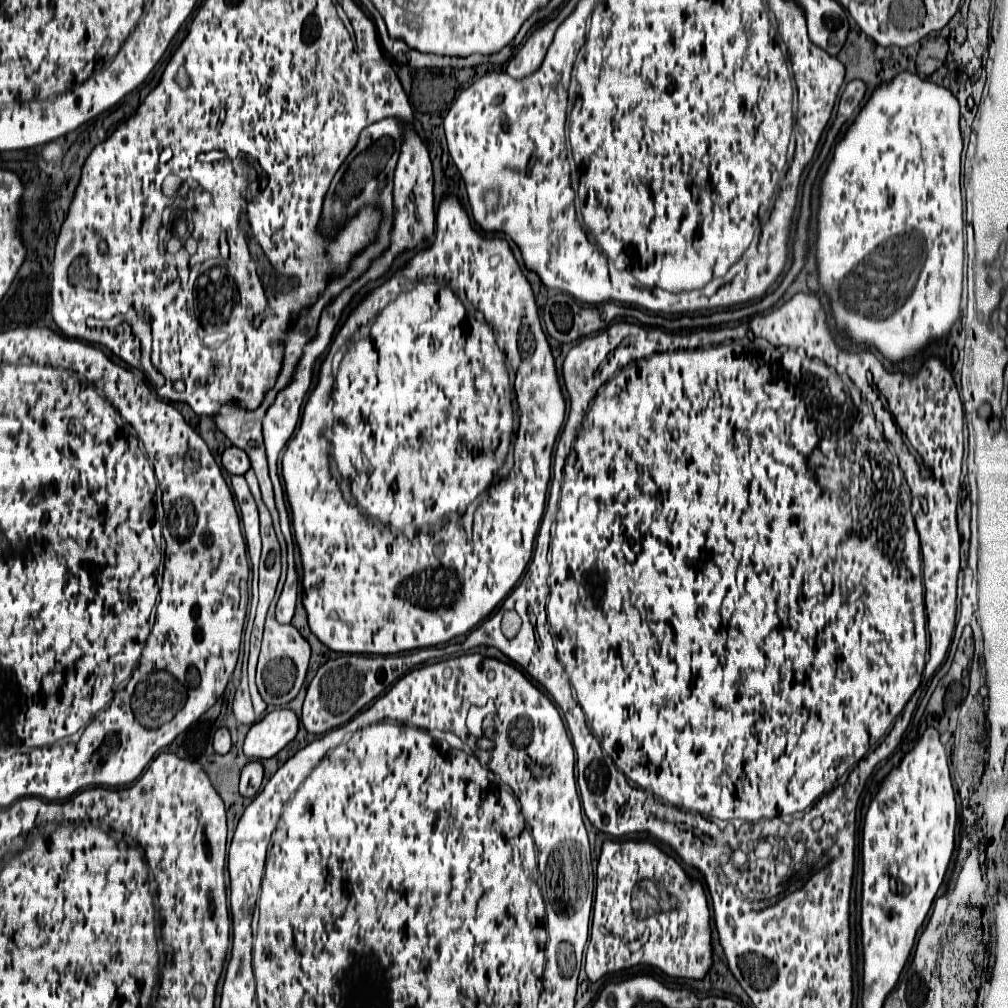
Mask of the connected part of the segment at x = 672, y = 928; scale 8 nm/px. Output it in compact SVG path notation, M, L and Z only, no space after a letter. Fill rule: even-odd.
M603 842L595 874L593 926L585 956L585 970L589 980L595 982L609 972L631 968L635 964L657 966L665 974L677 978L703 978L711 966L709 940L709 908L701 882L685 878L685 870L679 866L679 862L659 850L653 842ZM643 878L663 882L663 888L671 898L677 900L677 906L651 918L637 920L631 914L631 892Z

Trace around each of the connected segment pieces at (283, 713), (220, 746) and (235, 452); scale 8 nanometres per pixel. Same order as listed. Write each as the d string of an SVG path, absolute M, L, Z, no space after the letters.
M273 710L257 720L243 744L243 752L247 758L263 760L275 756L281 748L285 748L297 734L299 720L291 710Z
M219 728L213 736L213 748L217 754L227 754L231 748L231 736L227 728Z
M235 446L227 448L227 450L221 454L221 464L223 464L223 468L225 468L229 474L245 474L245 472L251 468L247 454L245 454L243 450L235 448Z

